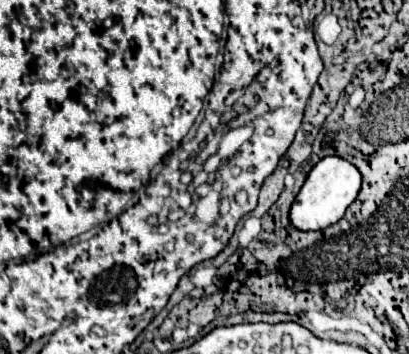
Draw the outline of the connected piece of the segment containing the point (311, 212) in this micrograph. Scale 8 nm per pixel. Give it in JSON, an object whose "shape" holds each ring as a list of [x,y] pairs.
{"shape":[[[327,156],[313,166],[301,192],[295,196],[295,200],[291,204],[291,212],[289,212],[291,224],[303,232],[323,230],[343,218],[347,206],[357,198],[359,190],[361,190],[359,170],[351,162],[347,162],[339,156]]]}

